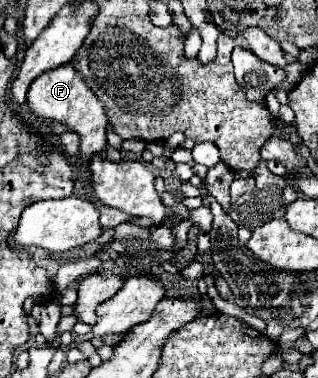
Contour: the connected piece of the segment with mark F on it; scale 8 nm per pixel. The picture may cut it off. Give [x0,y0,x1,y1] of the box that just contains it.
[28,64,108,182]

